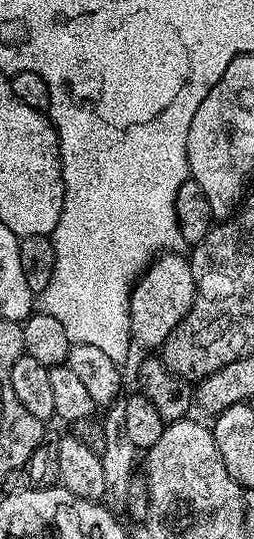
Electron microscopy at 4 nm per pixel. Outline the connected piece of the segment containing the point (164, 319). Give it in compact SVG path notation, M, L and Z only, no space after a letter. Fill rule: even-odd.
M165 252L154 257L141 277L129 291L129 336L141 346L159 348L171 332L187 316L197 295L197 282L193 278L190 259L181 252Z

